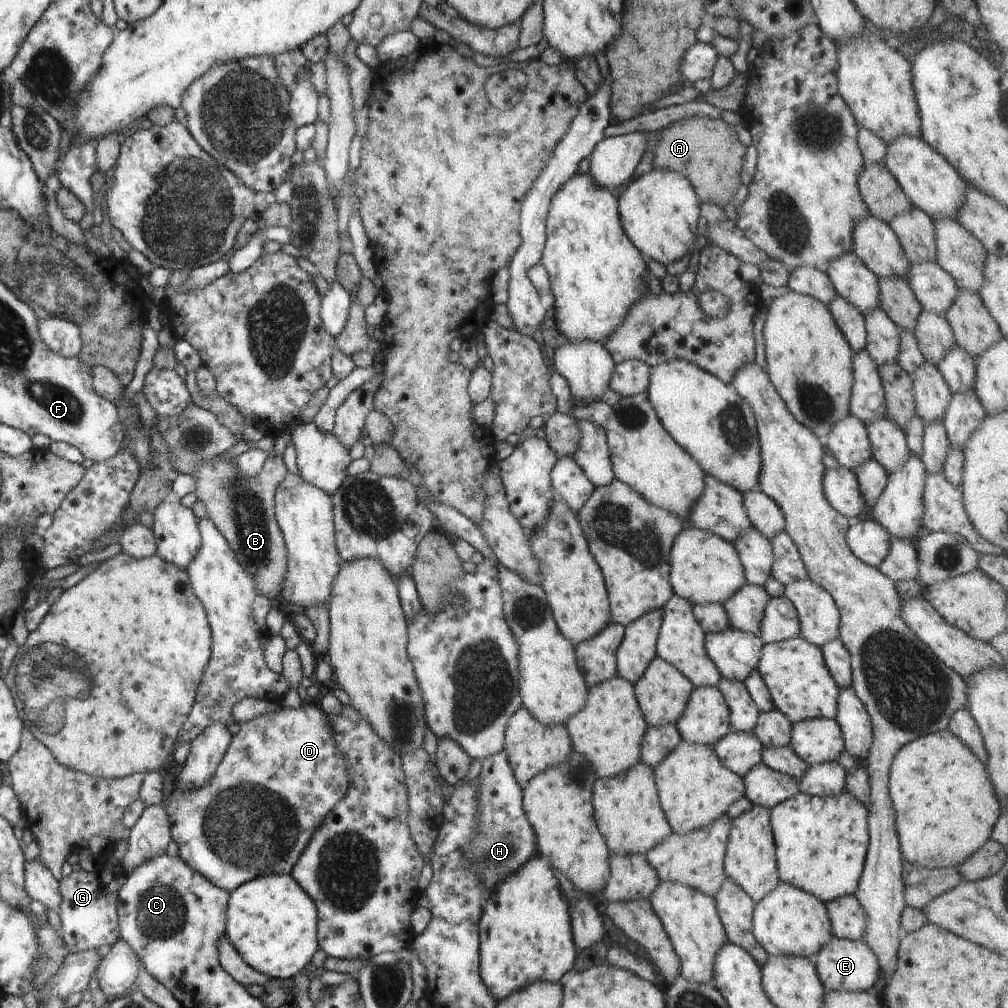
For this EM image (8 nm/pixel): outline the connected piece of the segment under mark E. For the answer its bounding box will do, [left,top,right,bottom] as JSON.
[813,937,880,992]

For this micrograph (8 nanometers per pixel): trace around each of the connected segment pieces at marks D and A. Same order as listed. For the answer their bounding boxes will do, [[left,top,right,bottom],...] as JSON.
[[165,700,348,893],[653,117,746,207]]

